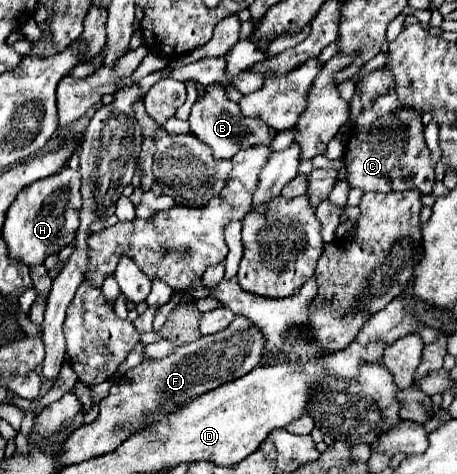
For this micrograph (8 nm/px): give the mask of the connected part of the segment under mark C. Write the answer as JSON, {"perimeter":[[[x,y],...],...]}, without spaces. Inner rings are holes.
{"perimeter":[[[385,67],[367,73],[357,83],[357,93],[361,95],[363,111],[353,125],[351,139],[343,153],[349,187],[381,193],[405,189],[419,189],[423,195],[431,193],[435,173],[429,163],[429,147],[423,139],[421,117],[399,105],[391,73],[385,71]]]}

